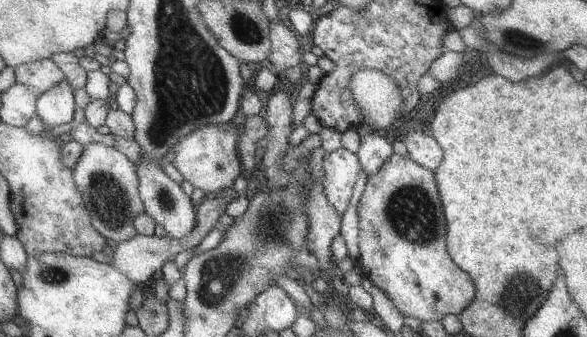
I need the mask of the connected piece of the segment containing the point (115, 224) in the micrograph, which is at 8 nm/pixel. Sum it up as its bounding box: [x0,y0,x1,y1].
[72,142,145,244]

